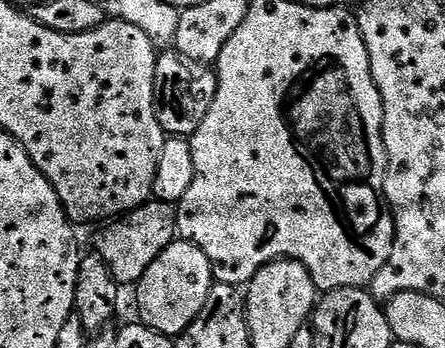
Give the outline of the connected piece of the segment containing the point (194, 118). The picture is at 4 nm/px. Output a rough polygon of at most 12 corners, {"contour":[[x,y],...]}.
{"contour":[[159,55],[154,109],[167,137],[194,135],[218,73]]}

